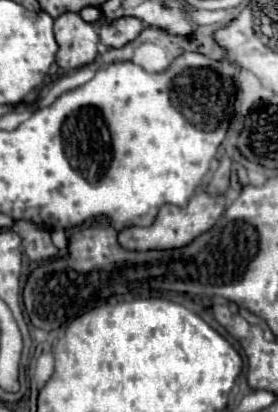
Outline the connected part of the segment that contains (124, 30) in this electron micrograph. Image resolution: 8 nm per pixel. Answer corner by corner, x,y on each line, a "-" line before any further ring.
122,17
122,19
116,19
114,23
100,25
100,41
108,47
124,47
126,43
134,41
142,29
144,25
140,19

